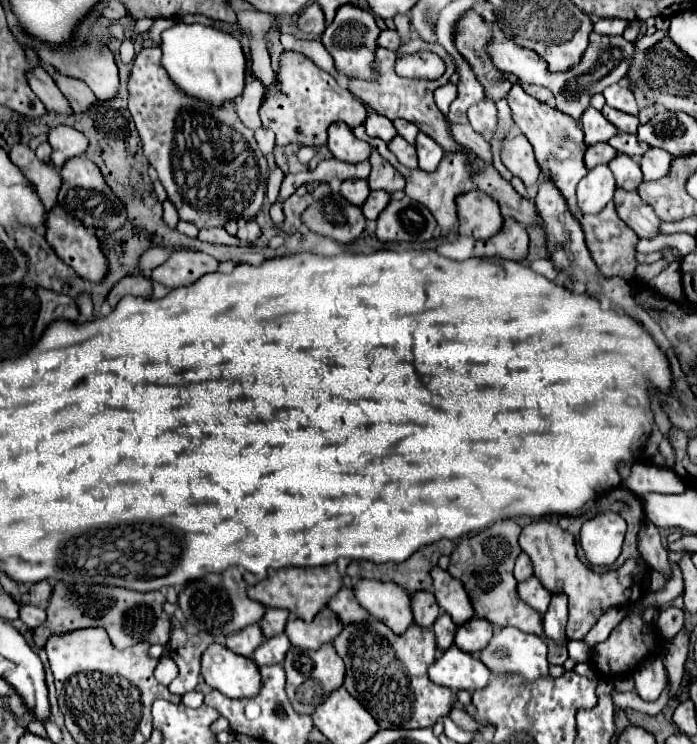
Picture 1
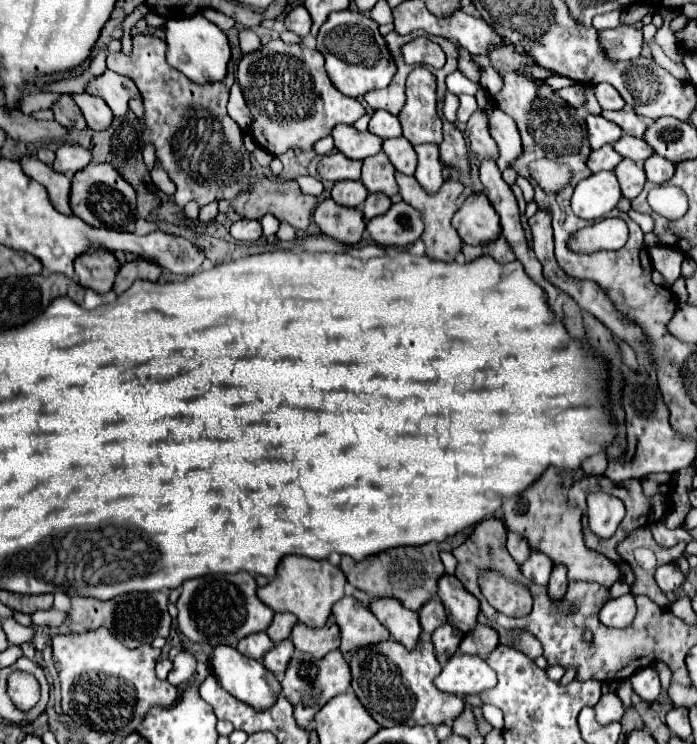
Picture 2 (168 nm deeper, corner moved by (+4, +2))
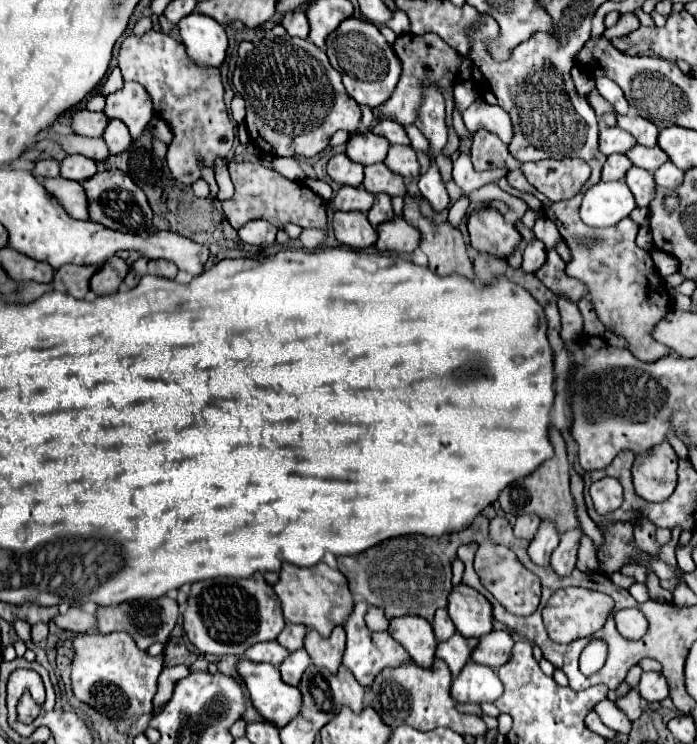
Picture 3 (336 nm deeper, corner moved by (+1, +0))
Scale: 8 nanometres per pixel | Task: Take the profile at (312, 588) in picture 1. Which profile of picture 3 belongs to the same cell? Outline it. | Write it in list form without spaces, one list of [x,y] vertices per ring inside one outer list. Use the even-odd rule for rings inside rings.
[[[285,562],[279,574],[279,582],[273,588],[283,604],[285,620],[291,624],[303,624],[309,630],[317,630],[323,638],[329,638],[331,630],[337,624],[343,624],[343,620],[353,610],[347,578],[339,570],[329,568],[325,562],[319,562],[311,568],[297,568]]]

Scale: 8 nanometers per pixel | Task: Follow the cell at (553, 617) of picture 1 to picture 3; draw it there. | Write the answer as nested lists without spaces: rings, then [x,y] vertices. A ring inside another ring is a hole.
[[[581,526],[575,528],[575,530],[567,530],[567,532],[561,536],[559,546],[557,546],[555,552],[551,554],[551,568],[553,568],[557,574],[567,576],[567,574],[571,574],[571,570],[575,568],[581,536],[583,536]]]

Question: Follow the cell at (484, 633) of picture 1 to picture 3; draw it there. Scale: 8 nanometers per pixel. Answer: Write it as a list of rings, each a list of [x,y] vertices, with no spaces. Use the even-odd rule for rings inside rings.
[[[493,630],[487,636],[479,638],[479,646],[475,648],[475,654],[471,654],[471,658],[477,664],[485,664],[489,668],[499,668],[511,660],[513,644],[515,642],[507,630],[505,632]]]

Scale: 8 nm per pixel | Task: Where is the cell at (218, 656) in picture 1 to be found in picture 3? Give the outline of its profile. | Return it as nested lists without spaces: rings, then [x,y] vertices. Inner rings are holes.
[[[241,660],[237,672],[245,680],[249,698],[257,712],[277,728],[283,728],[301,712],[301,692],[295,686],[287,686],[275,666],[253,664]]]

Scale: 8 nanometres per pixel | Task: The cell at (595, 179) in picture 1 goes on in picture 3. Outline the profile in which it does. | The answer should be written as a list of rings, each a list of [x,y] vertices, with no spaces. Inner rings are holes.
[[[601,180],[585,192],[581,204],[581,220],[595,228],[615,226],[619,220],[627,218],[633,208],[637,208],[635,198],[623,180]]]

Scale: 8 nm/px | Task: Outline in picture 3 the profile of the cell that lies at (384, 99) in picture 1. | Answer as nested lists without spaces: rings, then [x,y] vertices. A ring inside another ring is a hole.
[[[403,34],[397,38],[395,46],[393,46],[395,54],[399,56],[401,64],[403,64],[403,72],[399,78],[399,84],[395,88],[395,92],[391,94],[391,98],[387,102],[383,102],[379,108],[385,114],[395,116],[396,121],[402,125],[411,124],[411,119],[417,117],[417,111],[422,101],[422,90],[425,84],[433,84],[441,90],[445,99],[446,125],[449,130],[449,140],[443,148],[445,152],[455,152],[459,148],[459,136],[453,130],[452,113],[454,109],[453,87],[451,82],[453,78],[457,78],[459,74],[459,54],[455,50],[451,50],[437,34],[423,34],[423,36],[413,36],[413,34]]]

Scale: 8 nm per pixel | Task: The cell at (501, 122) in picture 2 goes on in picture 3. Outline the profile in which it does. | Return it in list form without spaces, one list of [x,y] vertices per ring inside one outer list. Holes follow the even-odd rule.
[[[485,100],[473,102],[463,112],[463,120],[465,120],[465,126],[471,132],[477,132],[477,130],[485,128],[485,130],[497,134],[505,144],[511,142],[511,134],[513,134],[511,118],[509,118],[509,114],[501,106],[487,104]]]

